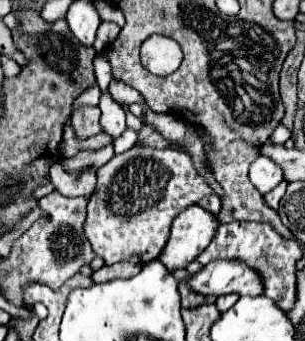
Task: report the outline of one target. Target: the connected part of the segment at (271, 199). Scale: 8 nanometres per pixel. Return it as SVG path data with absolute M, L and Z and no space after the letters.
M280 182L272 192L268 192L268 194L264 194L264 200L266 200L266 204L272 208L272 210L278 210L278 202L280 202L280 198L284 196L284 190L286 190L286 182Z

